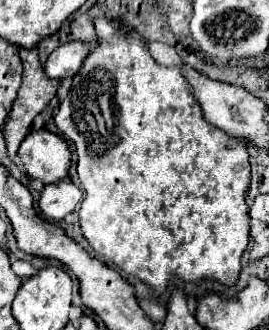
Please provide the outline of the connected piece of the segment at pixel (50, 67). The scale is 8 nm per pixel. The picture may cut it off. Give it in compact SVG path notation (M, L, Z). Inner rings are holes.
M71 41L61 47L57 47L47 63L45 63L45 77L63 81L67 77L73 77L81 65L81 61L89 55L89 49L81 41Z

